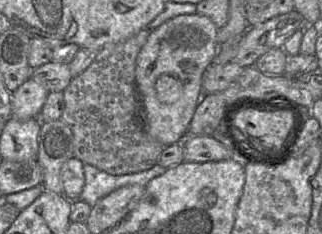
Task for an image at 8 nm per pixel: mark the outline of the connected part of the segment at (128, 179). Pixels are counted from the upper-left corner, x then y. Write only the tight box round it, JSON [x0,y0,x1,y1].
[79,163,166,207]

